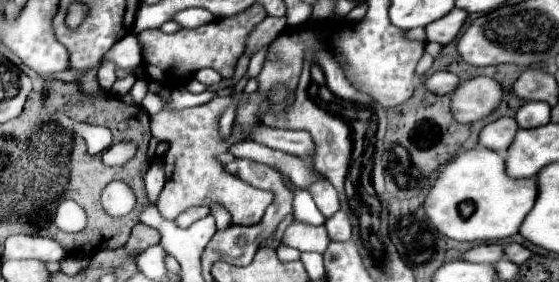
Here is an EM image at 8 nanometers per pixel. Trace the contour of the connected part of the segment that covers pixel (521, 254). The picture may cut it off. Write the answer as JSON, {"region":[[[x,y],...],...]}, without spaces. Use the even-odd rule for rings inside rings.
{"region":[[[510,243],[506,249],[504,249],[504,255],[508,261],[516,263],[516,265],[522,265],[528,257],[530,257],[530,251],[518,243]]]}

